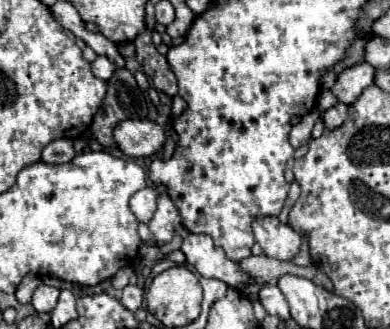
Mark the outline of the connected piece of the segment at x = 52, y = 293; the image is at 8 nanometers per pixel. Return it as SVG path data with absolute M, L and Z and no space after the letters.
M38 285L34 295L32 295L32 305L38 313L50 313L54 307L56 307L56 301L58 301L58 295L60 291L56 287L50 287L50 285Z

